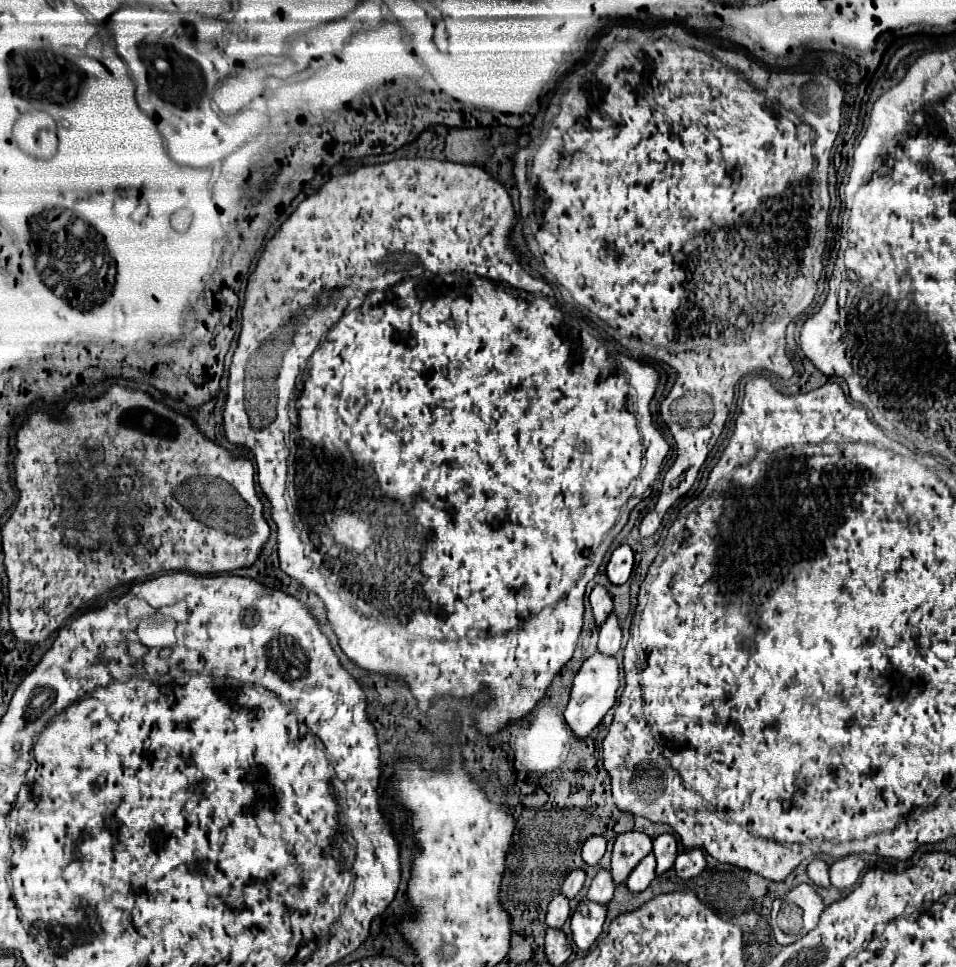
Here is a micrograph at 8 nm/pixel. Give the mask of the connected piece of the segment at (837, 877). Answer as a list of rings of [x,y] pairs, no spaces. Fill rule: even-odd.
[[[856,854],[836,860],[830,866],[830,882],[832,882],[832,886],[850,888],[860,878],[864,866],[866,866],[864,860],[860,856],[856,856]]]

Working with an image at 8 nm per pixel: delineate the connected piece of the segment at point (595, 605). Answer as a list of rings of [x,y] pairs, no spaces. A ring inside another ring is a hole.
[[[596,584],[592,588],[592,594],[590,594],[590,604],[592,604],[592,612],[594,612],[594,618],[596,618],[596,624],[602,624],[606,620],[606,616],[612,612],[614,604],[612,604],[612,596],[610,592]]]

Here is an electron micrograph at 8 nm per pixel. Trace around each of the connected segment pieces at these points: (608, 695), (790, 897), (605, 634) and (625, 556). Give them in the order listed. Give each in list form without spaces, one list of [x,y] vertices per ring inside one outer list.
[[[596,650],[588,660],[584,660],[578,674],[574,676],[570,702],[568,702],[568,708],[564,712],[566,722],[570,724],[572,732],[578,738],[586,738],[600,724],[600,720],[606,716],[606,712],[612,708],[612,704],[616,700],[618,686],[620,686],[620,682],[618,682],[616,656],[600,656],[600,652]]]
[[[800,884],[784,898],[776,898],[772,906],[770,926],[778,944],[788,946],[818,926],[824,912],[820,894],[810,884]]]
[[[616,612],[608,616],[608,620],[600,626],[600,640],[598,640],[598,650],[604,654],[616,654],[620,650],[622,642],[622,628]]]
[[[622,544],[618,546],[612,556],[610,556],[610,562],[606,566],[606,574],[610,578],[612,584],[624,584],[628,578],[630,578],[630,572],[632,572],[632,564],[634,564],[634,556],[632,556],[632,550],[628,544]]]

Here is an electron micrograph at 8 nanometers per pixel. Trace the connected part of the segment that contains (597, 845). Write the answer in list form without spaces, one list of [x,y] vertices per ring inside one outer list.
[[[590,836],[584,842],[584,846],[582,846],[582,858],[584,858],[584,862],[588,866],[594,866],[602,858],[602,854],[606,850],[606,842],[608,840],[604,836]]]

